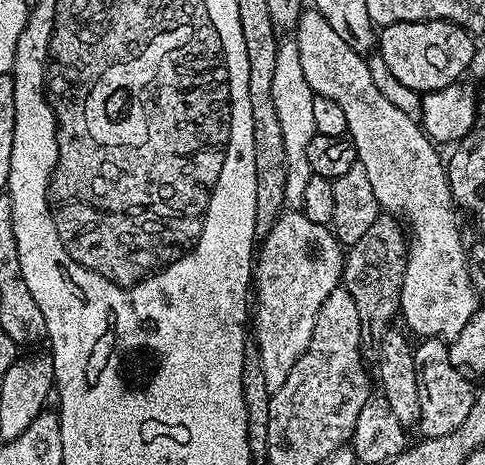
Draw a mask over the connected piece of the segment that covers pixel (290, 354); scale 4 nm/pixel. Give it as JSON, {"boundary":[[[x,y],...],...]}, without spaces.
{"boundary":[[[301,212],[280,213],[271,231],[262,237],[257,250],[257,261],[253,266],[253,339],[260,349],[265,383],[271,392],[279,390],[281,384],[285,384],[285,376],[289,376],[293,364],[297,364],[297,360],[305,352],[313,336],[317,312],[321,304],[325,304],[325,296],[340,289],[344,259],[344,247],[340,246],[334,233],[321,224],[313,224],[313,220],[309,220],[309,216]]]}

